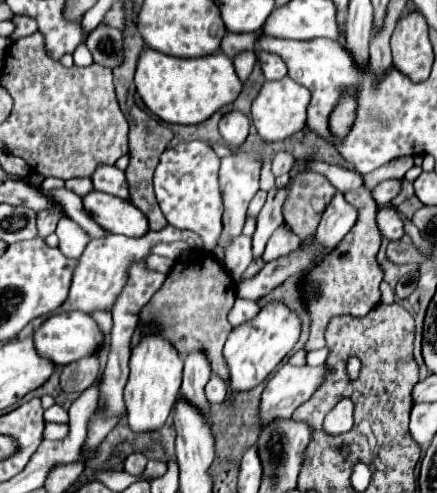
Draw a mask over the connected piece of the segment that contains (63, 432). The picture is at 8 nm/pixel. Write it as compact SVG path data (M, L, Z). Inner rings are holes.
M47 422L43 431L43 439L59 441L59 439L65 439L65 437L68 435L68 432L68 425Z

